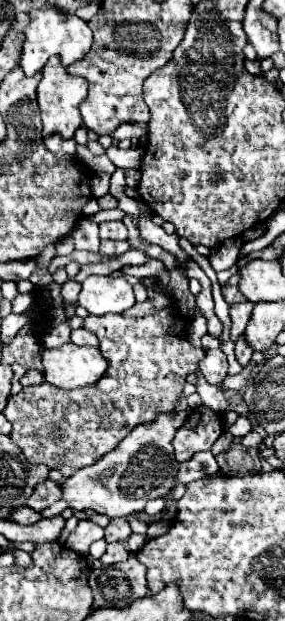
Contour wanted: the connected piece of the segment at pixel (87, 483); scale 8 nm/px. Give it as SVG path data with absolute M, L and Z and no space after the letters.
M179 411L171 415L159 415L155 421L135 427L111 453L105 453L93 465L79 469L75 475L63 481L63 499L71 509L77 511L93 509L107 517L127 517L141 513L147 501L167 497L175 483L171 473L179 471L179 461L173 457L171 441L185 419L187 413Z

